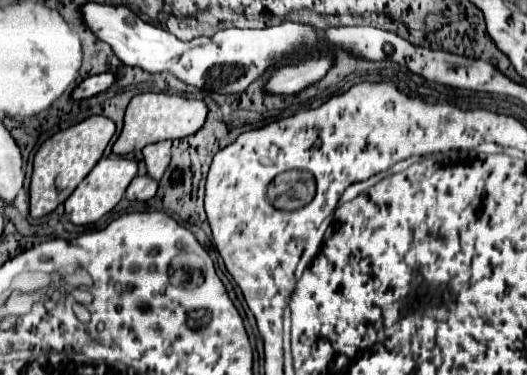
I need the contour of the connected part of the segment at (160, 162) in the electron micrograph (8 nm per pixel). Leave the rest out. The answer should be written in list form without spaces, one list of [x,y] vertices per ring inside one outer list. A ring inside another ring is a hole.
[[[157,142],[157,144],[149,144],[143,148],[143,158],[145,158],[145,166],[147,166],[147,174],[155,180],[159,180],[165,172],[165,168],[169,166],[171,160],[171,142]]]

